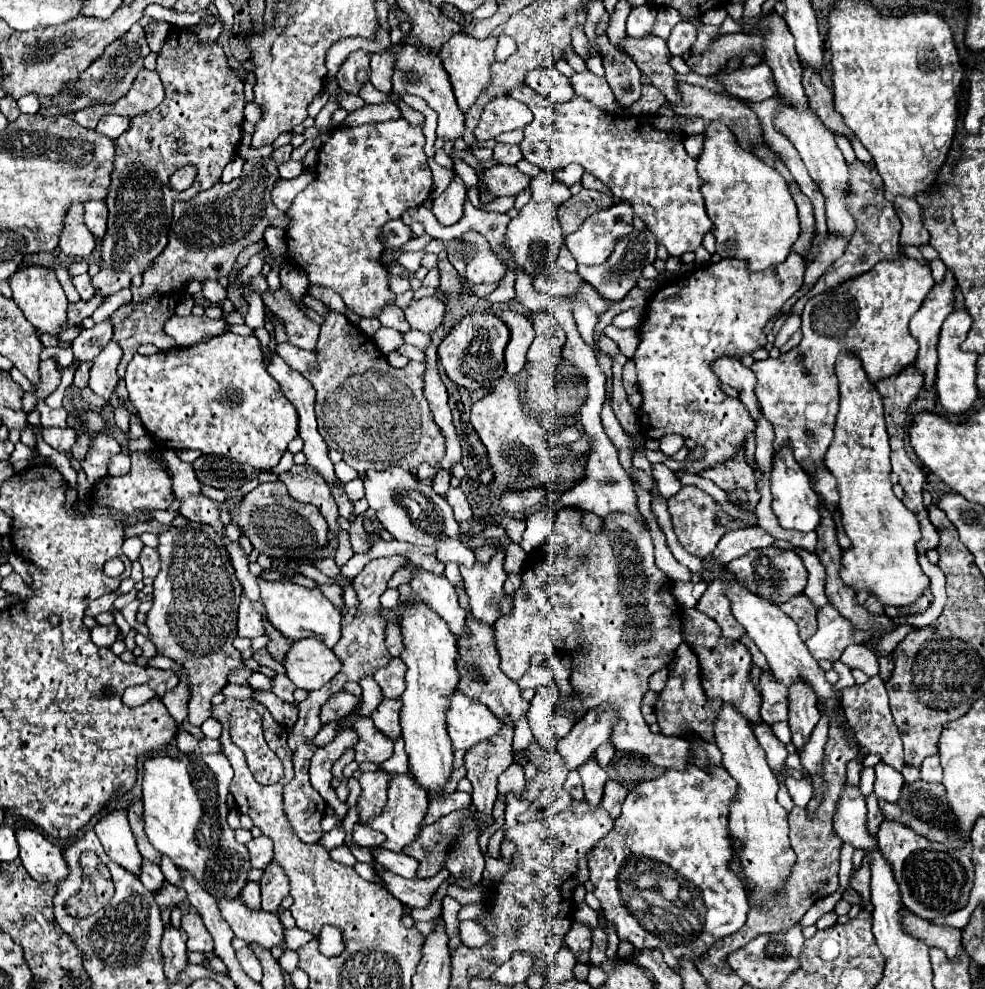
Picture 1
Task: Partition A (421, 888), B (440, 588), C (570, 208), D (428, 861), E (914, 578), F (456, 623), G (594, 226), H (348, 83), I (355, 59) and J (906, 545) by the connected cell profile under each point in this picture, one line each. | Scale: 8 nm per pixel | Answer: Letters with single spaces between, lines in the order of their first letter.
A
B F
C
D
E J
G
H I

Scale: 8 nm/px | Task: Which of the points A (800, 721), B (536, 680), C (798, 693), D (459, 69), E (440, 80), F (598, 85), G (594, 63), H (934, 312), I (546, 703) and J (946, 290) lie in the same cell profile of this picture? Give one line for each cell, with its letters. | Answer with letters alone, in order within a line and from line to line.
A C
B
D
E
F
G
H J
I

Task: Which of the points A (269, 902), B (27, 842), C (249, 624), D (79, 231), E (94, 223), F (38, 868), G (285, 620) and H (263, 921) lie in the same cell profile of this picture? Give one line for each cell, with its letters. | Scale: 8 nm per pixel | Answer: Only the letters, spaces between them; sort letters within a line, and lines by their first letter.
A
B F
C
D
E
G
H

